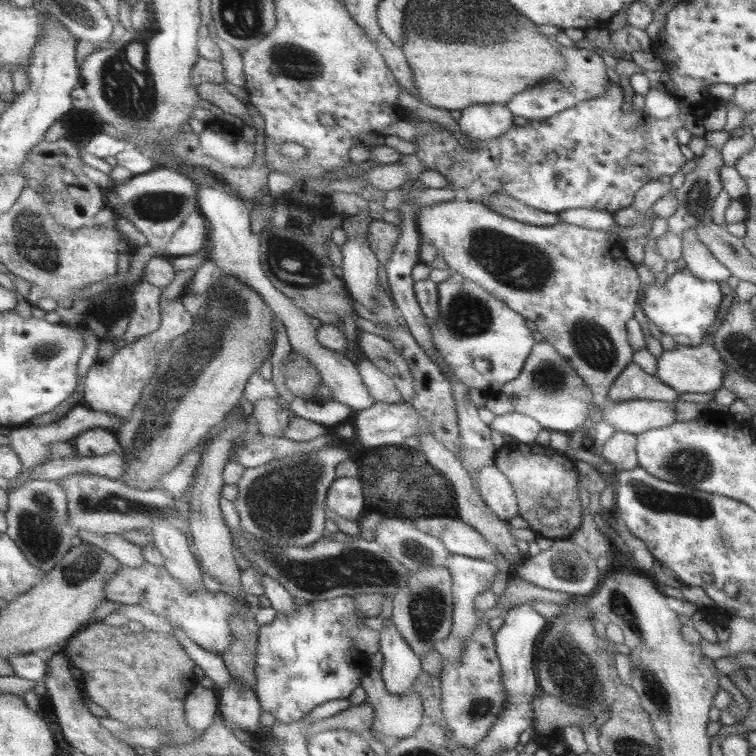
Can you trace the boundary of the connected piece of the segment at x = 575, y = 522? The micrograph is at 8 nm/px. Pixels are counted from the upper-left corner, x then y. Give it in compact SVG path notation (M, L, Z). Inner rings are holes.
M517 443L504 444L498 450L496 466L509 478L515 488L520 506L520 516L538 536L570 540L570 534L581 524L581 504L577 494L577 472L573 462L563 452L550 446ZM545 497L555 498L560 502L557 510L540 508L545 504Z

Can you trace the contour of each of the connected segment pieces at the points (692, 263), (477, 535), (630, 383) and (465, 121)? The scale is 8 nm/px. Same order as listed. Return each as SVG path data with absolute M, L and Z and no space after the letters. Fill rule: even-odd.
M687 228L681 232L682 240L681 258L685 261L685 267L691 274L701 280L713 282L725 281L731 274L713 255L697 240L695 228Z
M462 518L449 519L447 527L439 536L454 555L495 561L496 548L477 529L467 524Z
M632 362L612 382L611 388L608 389L602 399L611 402L631 399L675 402L679 395L680 392L663 384L656 375L645 374L635 362Z
M506 104L471 105L461 113L458 120L460 130L479 140L500 137L513 128L513 120L515 120L513 111Z

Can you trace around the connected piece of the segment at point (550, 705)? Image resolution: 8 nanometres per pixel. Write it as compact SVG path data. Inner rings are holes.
M539 688L534 699L535 720L533 720L533 736L551 734L557 728L576 726L584 729L591 726L593 714L587 708L580 708L575 704L565 703L563 699L548 694Z

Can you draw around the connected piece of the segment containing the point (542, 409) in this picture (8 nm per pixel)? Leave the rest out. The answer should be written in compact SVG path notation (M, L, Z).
M546 340L533 347L520 376L505 384L503 391L513 400L515 411L535 418L549 432L573 433L585 420L593 418L600 401L573 370L569 358Z

